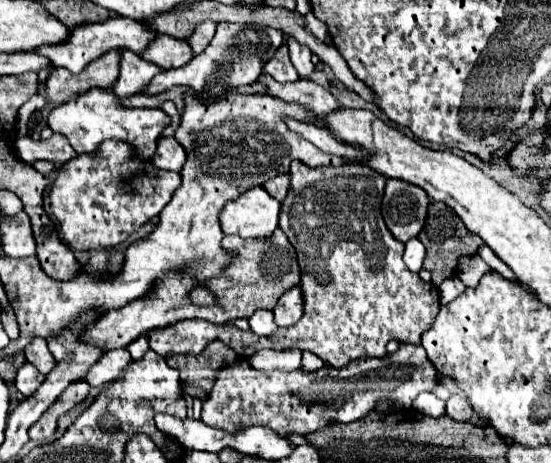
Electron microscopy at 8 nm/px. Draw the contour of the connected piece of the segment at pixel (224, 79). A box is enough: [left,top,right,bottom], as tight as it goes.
[140,22,284,96]

